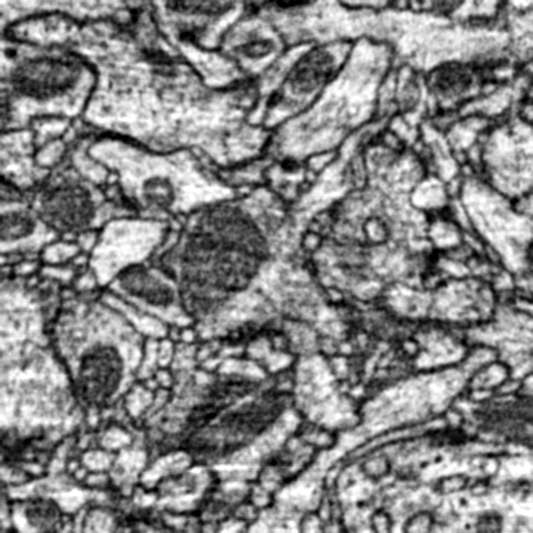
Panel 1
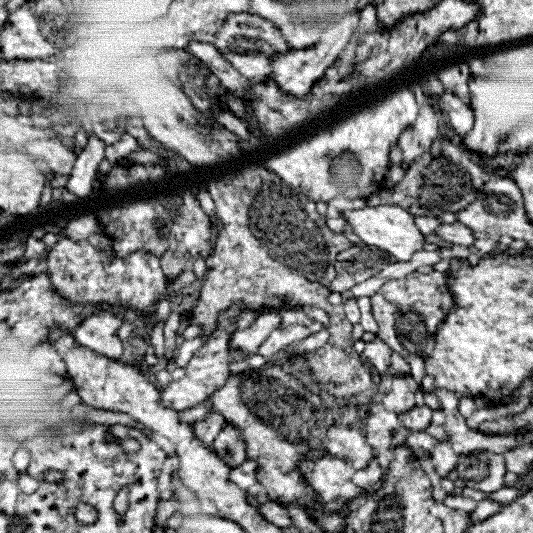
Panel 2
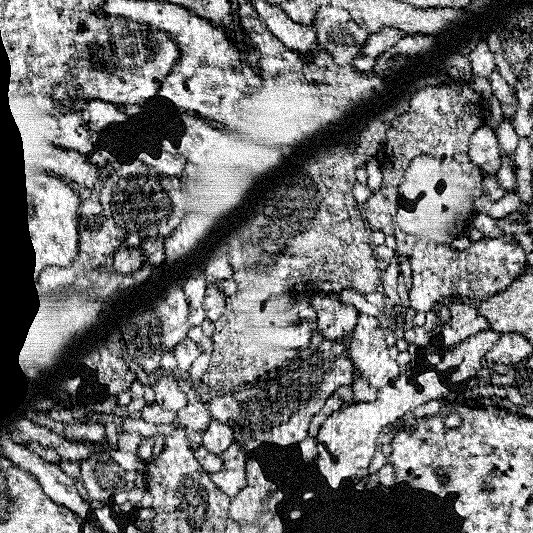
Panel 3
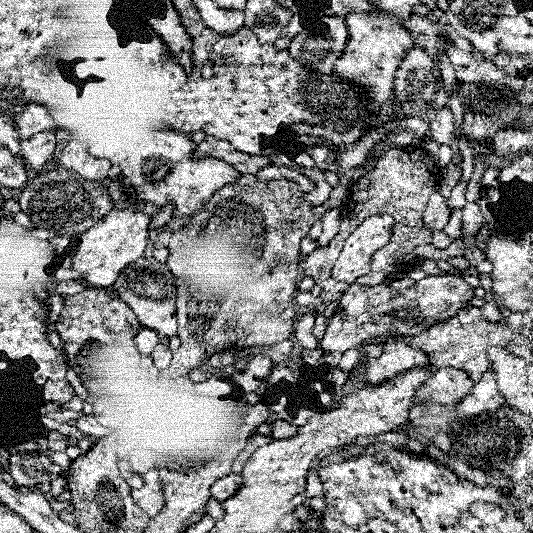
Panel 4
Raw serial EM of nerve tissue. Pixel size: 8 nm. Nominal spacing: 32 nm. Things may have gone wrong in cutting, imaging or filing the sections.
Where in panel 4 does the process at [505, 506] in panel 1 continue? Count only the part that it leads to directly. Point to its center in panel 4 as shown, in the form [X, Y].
[413, 525]

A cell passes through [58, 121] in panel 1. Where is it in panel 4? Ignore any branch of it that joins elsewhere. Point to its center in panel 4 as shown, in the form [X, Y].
[34, 118]

